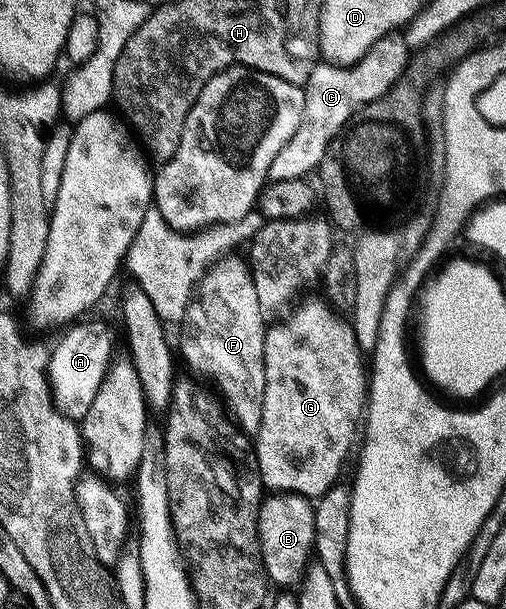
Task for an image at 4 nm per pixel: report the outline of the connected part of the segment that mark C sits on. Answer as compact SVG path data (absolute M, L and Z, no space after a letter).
M396 33L377 41L371 52L360 63L354 63L351 67L336 67L334 63L326 61L314 67L305 88L305 117L301 121L301 129L297 129L297 133L293 133L293 141L289 141L289 145L285 145L281 153L277 153L270 182L280 183L314 176L320 165L328 162L336 137L351 122L353 116L378 99L384 99L397 85L397 81L401 81L408 66L407 40L402 34Z

